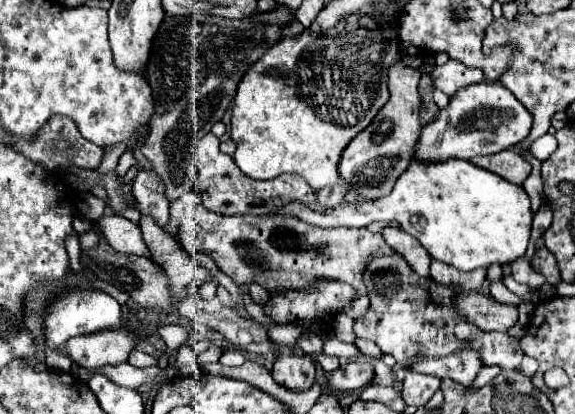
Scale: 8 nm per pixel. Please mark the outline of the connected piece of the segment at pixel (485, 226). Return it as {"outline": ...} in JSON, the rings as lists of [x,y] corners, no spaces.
{"outline":[[[416,159],[398,177],[388,197],[370,203],[362,201],[356,191],[350,192],[356,198],[354,203],[342,202],[332,209],[320,205],[296,209],[296,205],[286,205],[278,213],[298,215],[302,221],[318,227],[366,227],[372,221],[396,221],[406,233],[416,237],[434,259],[464,271],[478,267],[488,269],[492,263],[512,263],[522,257],[528,247],[532,211],[526,191],[470,161],[446,159],[428,163]]]}

